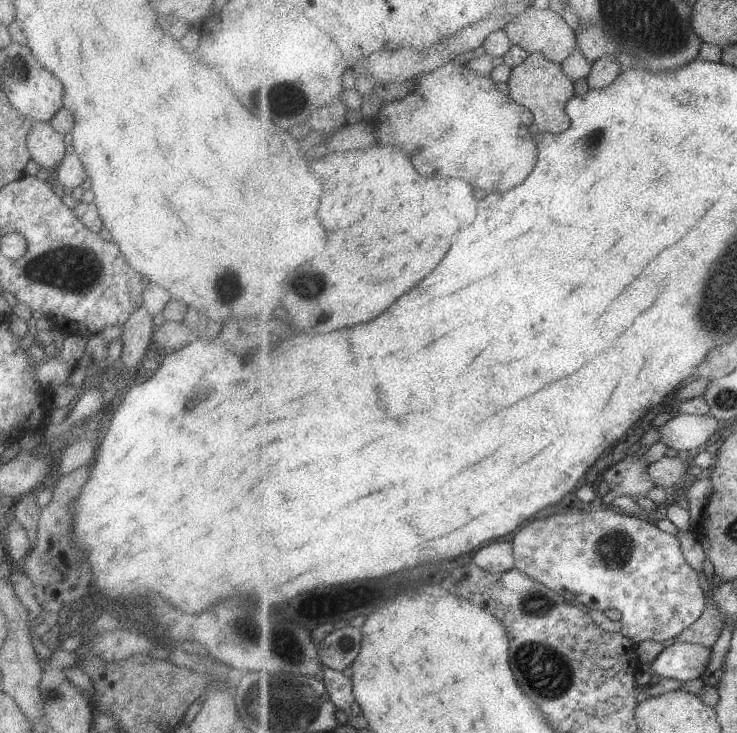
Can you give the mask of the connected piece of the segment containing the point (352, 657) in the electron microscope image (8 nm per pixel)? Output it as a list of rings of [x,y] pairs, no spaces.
[[[346,626],[327,636],[321,644],[321,657],[326,667],[340,671],[352,667],[362,652],[362,628]]]

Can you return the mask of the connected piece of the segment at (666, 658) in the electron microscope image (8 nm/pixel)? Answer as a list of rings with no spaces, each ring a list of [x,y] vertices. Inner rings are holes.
[[[676,641],[645,664],[641,682],[647,680],[646,676],[656,676],[656,674],[662,678],[696,680],[706,672],[710,660],[712,660],[712,649],[694,643]]]

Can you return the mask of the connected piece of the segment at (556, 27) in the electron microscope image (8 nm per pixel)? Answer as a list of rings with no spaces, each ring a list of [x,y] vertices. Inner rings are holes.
[[[532,7],[506,29],[515,45],[523,46],[532,55],[544,52],[557,63],[570,58],[578,46],[574,28],[566,22],[563,13],[551,9]]]

